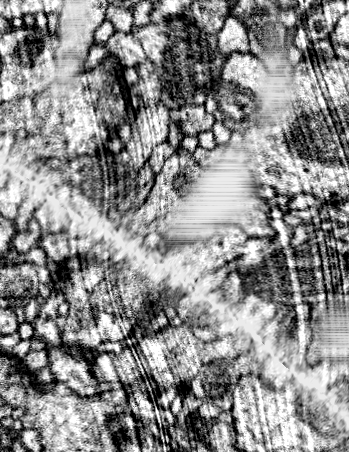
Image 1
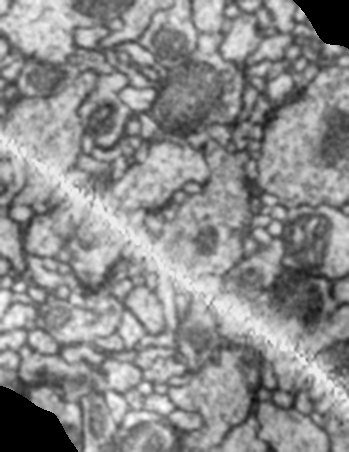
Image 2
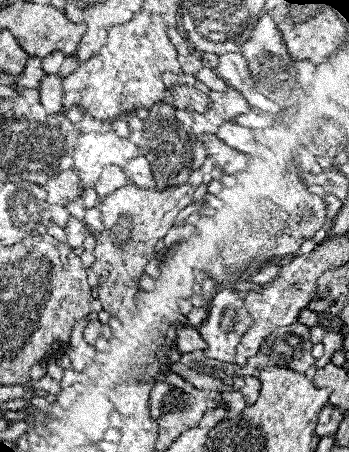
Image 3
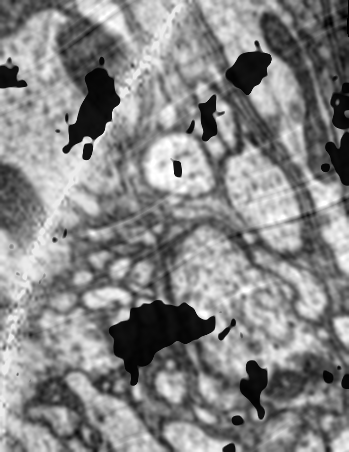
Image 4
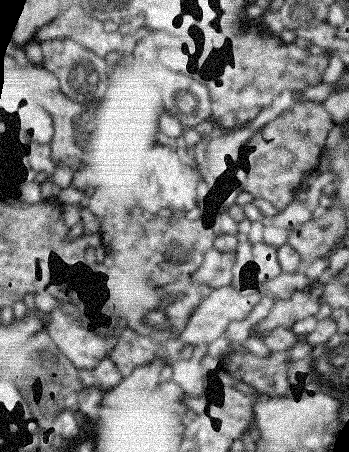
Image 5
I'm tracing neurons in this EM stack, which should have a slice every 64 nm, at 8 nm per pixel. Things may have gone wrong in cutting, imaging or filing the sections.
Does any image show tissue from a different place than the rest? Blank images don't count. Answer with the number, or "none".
4

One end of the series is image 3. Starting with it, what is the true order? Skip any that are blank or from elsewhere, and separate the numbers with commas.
3, 1, 2, 5

